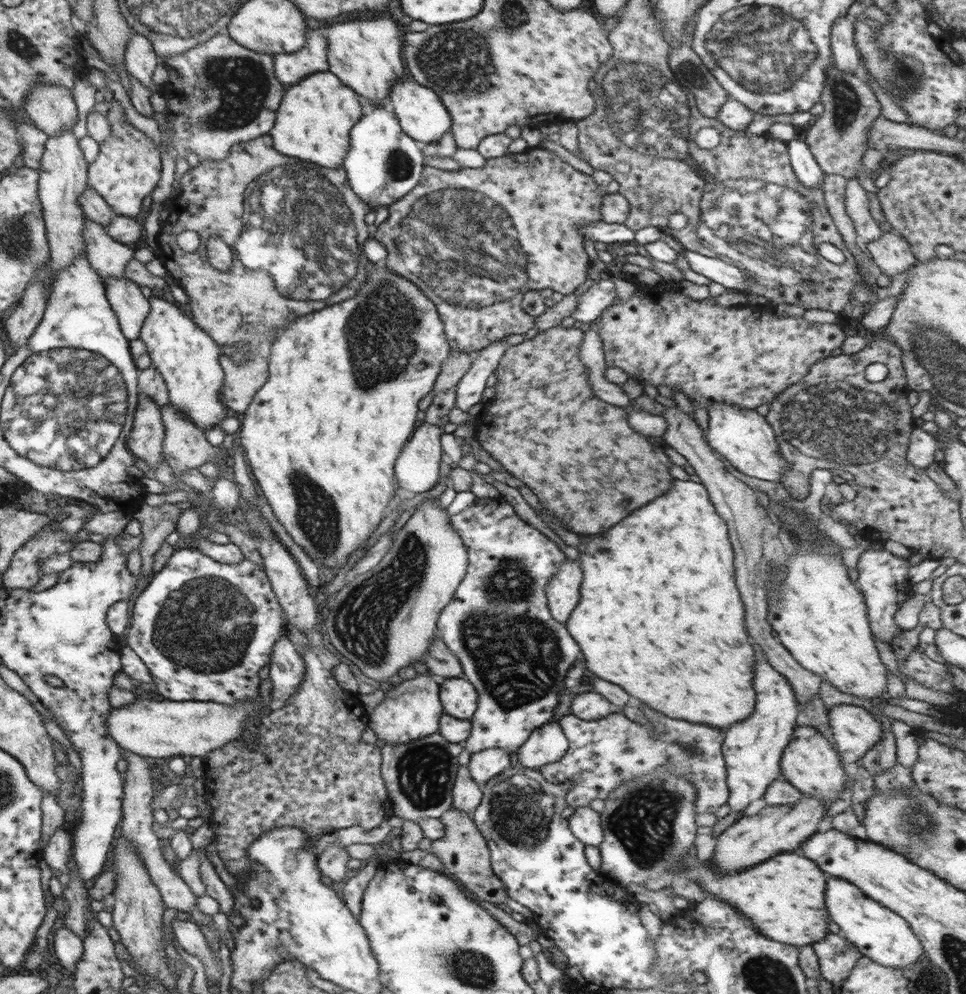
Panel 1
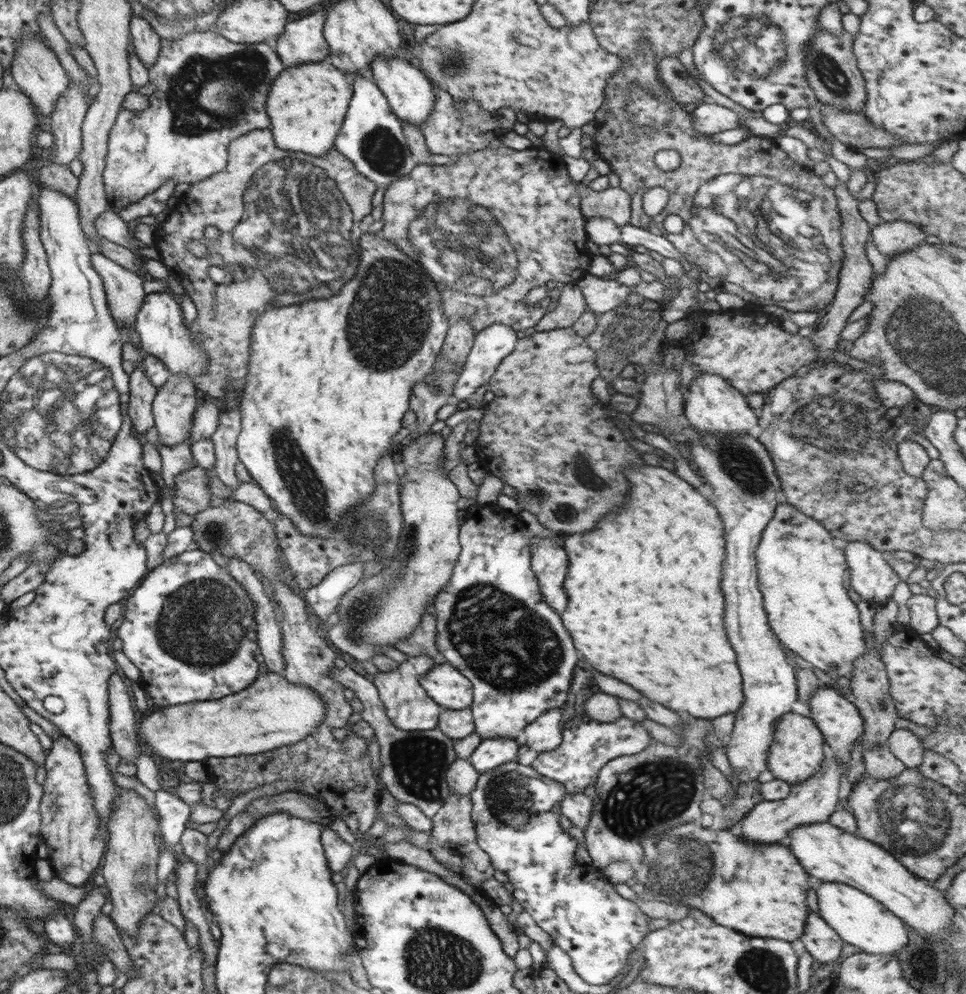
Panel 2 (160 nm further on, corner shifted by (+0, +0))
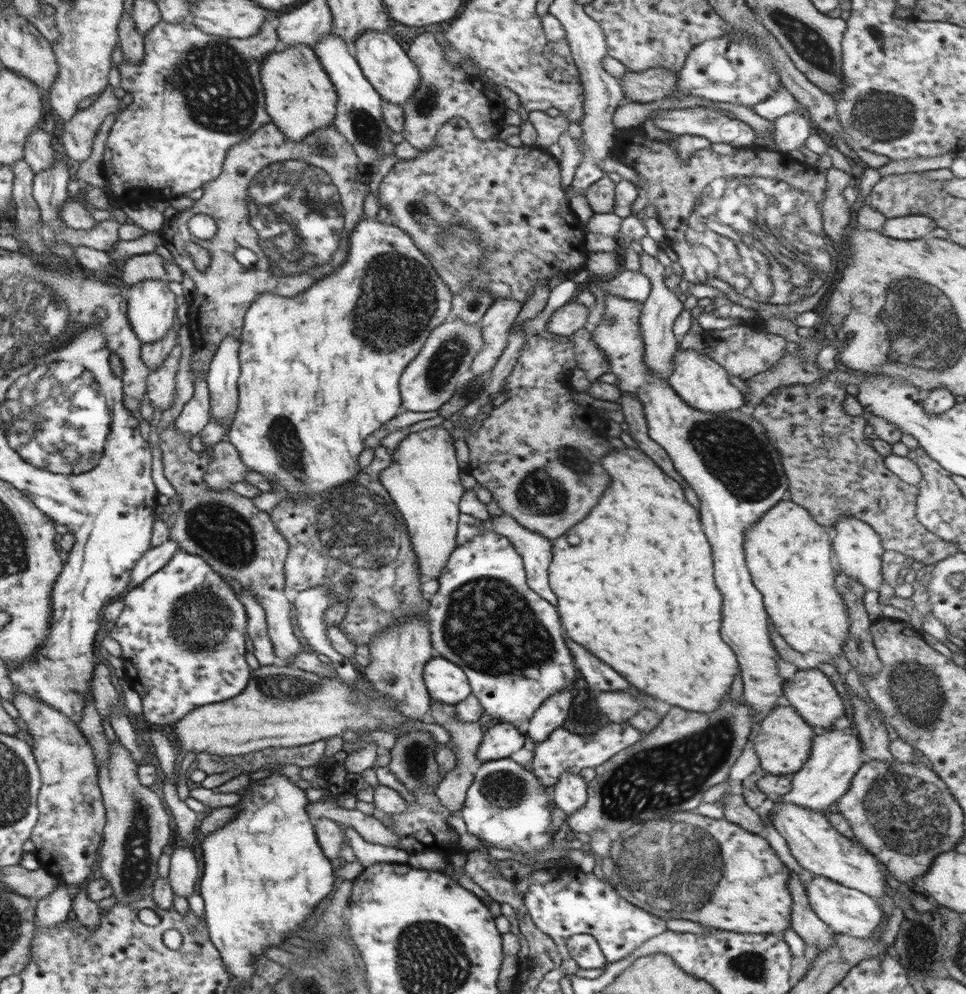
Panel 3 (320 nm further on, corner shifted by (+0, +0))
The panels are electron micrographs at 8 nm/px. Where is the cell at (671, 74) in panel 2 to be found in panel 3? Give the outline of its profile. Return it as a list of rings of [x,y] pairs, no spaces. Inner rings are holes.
[[[652,68],[643,72],[626,72],[621,84],[625,100],[632,103],[653,103],[678,90],[678,73]]]

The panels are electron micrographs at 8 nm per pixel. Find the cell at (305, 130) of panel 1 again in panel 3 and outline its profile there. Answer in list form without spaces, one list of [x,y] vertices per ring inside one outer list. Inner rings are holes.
[[[294,45],[264,58],[260,68],[266,88],[266,112],[287,139],[298,142],[320,128],[328,128],[336,118],[338,93],[315,52],[306,45]]]

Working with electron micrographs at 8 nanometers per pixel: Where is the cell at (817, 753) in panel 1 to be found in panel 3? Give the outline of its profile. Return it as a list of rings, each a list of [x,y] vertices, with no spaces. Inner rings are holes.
[[[776,705],[764,718],[760,717],[755,721],[754,729],[756,736],[752,740],[752,748],[768,775],[788,775],[798,772],[808,760],[811,742],[818,732],[797,714],[792,705]]]

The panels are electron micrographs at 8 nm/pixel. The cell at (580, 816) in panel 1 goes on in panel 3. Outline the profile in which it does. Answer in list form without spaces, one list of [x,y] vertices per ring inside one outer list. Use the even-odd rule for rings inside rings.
[[[564,773],[551,788],[551,794],[556,808],[562,809],[570,816],[586,804],[587,782],[581,775]]]

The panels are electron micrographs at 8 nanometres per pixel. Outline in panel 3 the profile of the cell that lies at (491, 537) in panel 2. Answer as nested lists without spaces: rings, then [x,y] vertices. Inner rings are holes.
[[[482,531],[482,533],[478,533],[478,536],[474,537],[472,541],[457,546],[454,552],[452,552],[448,562],[446,562],[446,568],[443,569],[437,581],[439,583],[438,591],[436,594],[427,598],[429,602],[427,618],[431,632],[431,645],[434,650],[438,651],[438,654],[440,654],[442,658],[446,658],[449,662],[456,664],[458,668],[466,673],[466,676],[469,678],[471,693],[477,696],[480,704],[484,707],[484,714],[490,715],[492,719],[496,718],[499,723],[512,723],[517,728],[519,722],[522,722],[522,720],[531,719],[534,712],[540,708],[540,705],[550,695],[562,691],[563,688],[574,687],[574,680],[576,680],[578,676],[578,670],[574,662],[572,662],[574,658],[570,656],[570,650],[566,648],[566,642],[564,642],[564,638],[562,638],[564,634],[562,634],[562,630],[560,630],[558,614],[556,614],[556,610],[554,610],[552,604],[548,603],[548,601],[541,598],[528,587],[524,562],[520,554],[514,549],[512,543],[510,543],[510,540],[492,531]]]

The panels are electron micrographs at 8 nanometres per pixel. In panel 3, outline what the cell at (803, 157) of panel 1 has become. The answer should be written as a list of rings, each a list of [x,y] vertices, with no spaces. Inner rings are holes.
[[[800,106],[799,112],[784,114],[772,122],[775,128],[775,143],[778,150],[789,153],[796,150],[812,134],[810,122],[804,118],[806,108]]]

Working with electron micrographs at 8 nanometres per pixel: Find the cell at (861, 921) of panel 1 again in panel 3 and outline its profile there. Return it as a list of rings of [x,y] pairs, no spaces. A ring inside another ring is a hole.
[[[816,875],[805,887],[808,902],[818,918],[825,922],[835,933],[842,933],[867,939],[874,935],[880,926],[884,926],[883,909],[877,903],[877,899],[868,896],[853,888],[838,884],[822,875]]]

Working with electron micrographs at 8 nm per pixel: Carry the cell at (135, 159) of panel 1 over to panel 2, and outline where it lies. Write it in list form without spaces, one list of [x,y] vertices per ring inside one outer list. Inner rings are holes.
[[[207,29],[204,32],[189,32],[180,40],[164,40],[161,38],[161,48],[159,51],[158,60],[152,68],[148,69],[150,83],[156,84],[155,94],[148,96],[148,103],[150,106],[146,110],[129,111],[120,108],[116,121],[110,129],[107,138],[107,155],[105,158],[105,169],[102,174],[102,182],[104,184],[105,196],[110,204],[110,210],[117,212],[128,205],[142,200],[146,195],[157,191],[166,181],[172,179],[175,183],[188,183],[190,185],[198,183],[210,176],[216,174],[226,168],[229,158],[229,144],[240,138],[243,134],[251,132],[252,130],[262,130],[270,128],[270,118],[268,117],[268,110],[266,109],[266,100],[270,94],[270,84],[276,76],[280,76],[284,68],[280,58],[277,56],[273,43],[262,44],[243,44],[232,43],[224,38],[217,30]]]

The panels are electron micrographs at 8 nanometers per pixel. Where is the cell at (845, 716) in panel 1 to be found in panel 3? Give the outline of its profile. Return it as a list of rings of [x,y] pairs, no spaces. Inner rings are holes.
[[[819,669],[797,670],[792,680],[783,682],[783,695],[808,724],[817,731],[831,729],[838,716],[844,716],[844,703],[832,682]]]

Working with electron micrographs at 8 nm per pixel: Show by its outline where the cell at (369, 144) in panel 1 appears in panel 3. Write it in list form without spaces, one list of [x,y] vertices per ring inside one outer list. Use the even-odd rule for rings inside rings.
[[[332,32],[323,38],[324,40],[320,40],[312,50],[318,56],[320,65],[323,65],[324,71],[328,73],[328,77],[338,93],[336,118],[333,124],[336,130],[352,144],[361,162],[371,167],[373,164],[377,164],[384,154],[394,154],[394,147],[397,145],[388,136],[392,130],[384,121],[382,98],[364,77],[358,62],[355,60],[354,53],[348,45],[344,44],[344,40],[340,40],[340,37]]]

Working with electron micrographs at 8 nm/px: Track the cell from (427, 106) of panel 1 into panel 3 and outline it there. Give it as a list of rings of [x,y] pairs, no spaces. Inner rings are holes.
[[[364,31],[362,35],[356,37],[352,52],[364,77],[382,99],[386,99],[390,104],[403,107],[406,100],[416,93],[416,88],[420,84],[418,68],[389,31]]]

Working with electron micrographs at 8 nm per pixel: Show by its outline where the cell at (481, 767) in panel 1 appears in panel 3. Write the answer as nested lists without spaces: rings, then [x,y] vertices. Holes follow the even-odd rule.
[[[497,723],[484,733],[477,759],[483,763],[509,757],[524,746],[525,735],[512,723]]]

